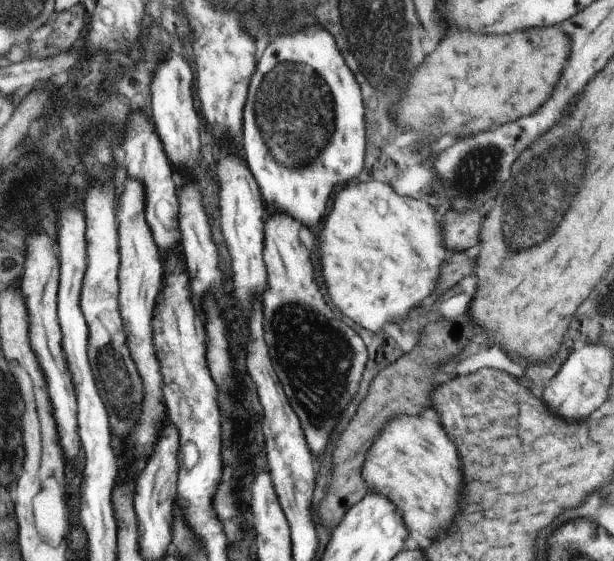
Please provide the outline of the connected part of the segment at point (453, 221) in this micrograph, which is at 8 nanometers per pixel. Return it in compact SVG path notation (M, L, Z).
M478 211L443 212L440 225L445 246L457 252L472 250L480 242L483 221L483 216L480 216Z

